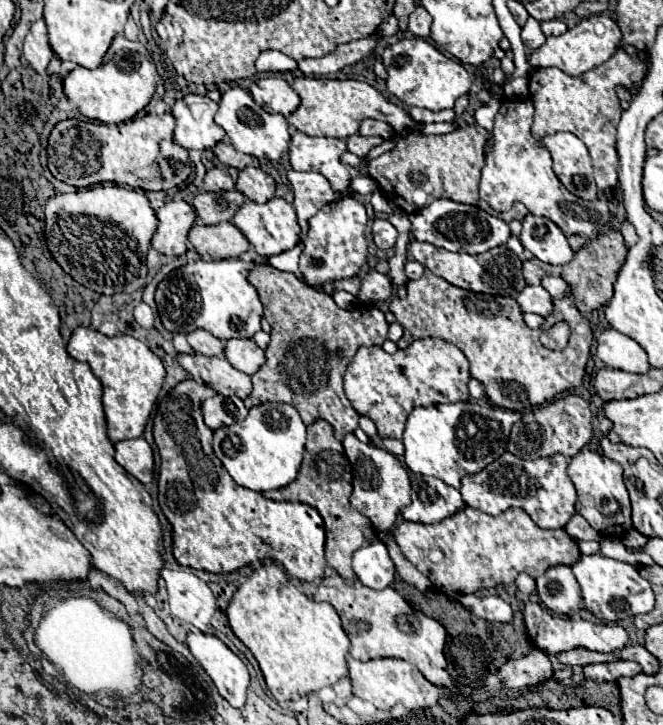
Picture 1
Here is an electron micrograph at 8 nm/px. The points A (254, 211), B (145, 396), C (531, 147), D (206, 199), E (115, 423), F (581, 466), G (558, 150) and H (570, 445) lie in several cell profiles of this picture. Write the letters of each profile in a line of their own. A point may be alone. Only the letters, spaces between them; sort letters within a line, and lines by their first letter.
A
B E
C
D
F
G
H

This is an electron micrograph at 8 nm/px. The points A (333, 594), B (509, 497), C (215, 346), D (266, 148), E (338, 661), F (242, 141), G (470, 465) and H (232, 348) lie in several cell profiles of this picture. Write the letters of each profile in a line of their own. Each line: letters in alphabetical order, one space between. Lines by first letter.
A
B
C
D F
E
G
H

